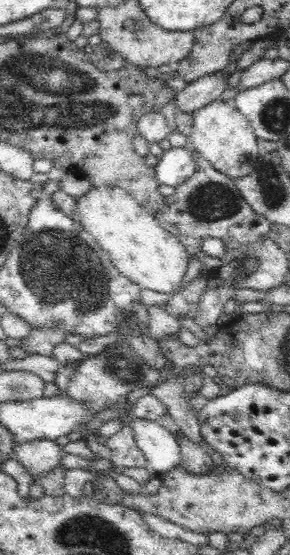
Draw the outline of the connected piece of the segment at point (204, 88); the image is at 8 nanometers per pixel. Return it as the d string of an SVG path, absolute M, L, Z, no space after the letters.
M221 71L206 73L200 79L188 83L186 88L177 93L176 110L191 115L192 112L209 105L221 97L221 94L229 87L228 75Z

